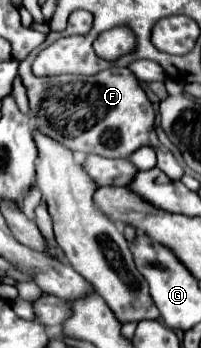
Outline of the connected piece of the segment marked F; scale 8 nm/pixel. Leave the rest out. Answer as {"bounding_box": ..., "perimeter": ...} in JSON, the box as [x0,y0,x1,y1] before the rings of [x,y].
{"bounding_box":[18,33,184,179],"perimeter":[[[50,33],[46,45],[42,43],[30,57],[26,57],[18,73],[28,91],[30,111],[36,119],[38,129],[54,131],[56,139],[64,143],[72,151],[96,153],[102,157],[130,157],[138,147],[152,145],[158,153],[158,167],[170,179],[182,179],[184,169],[176,161],[176,157],[160,143],[154,129],[154,107],[144,93],[136,75],[126,67],[110,67],[100,71],[98,75],[62,75],[62,77],[34,77],[32,61],[34,57],[46,49],[50,43],[60,39],[60,33]]]}

